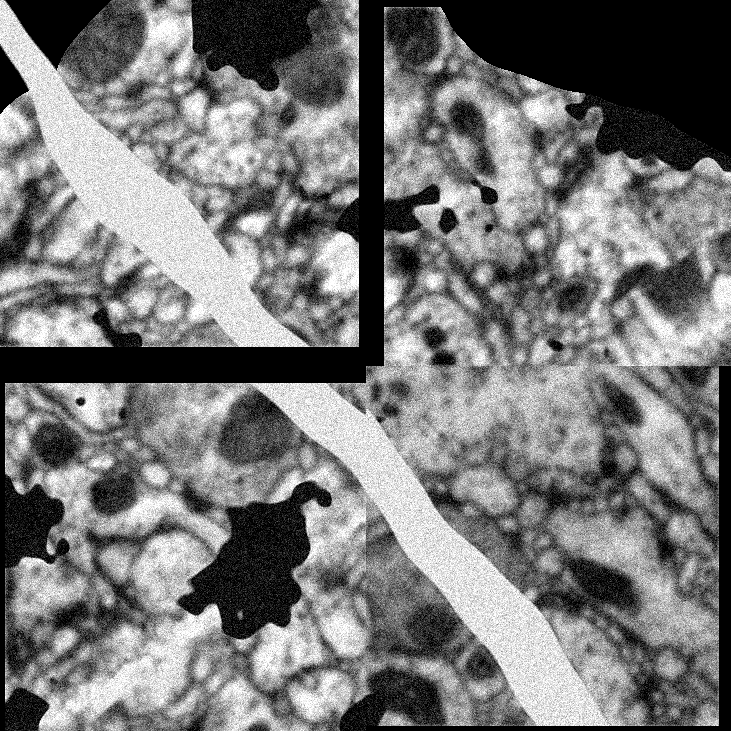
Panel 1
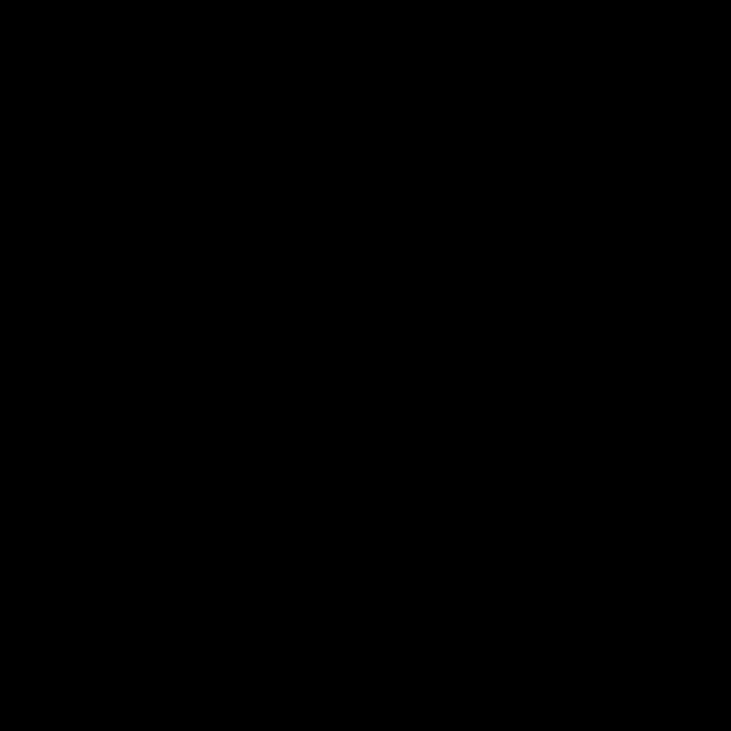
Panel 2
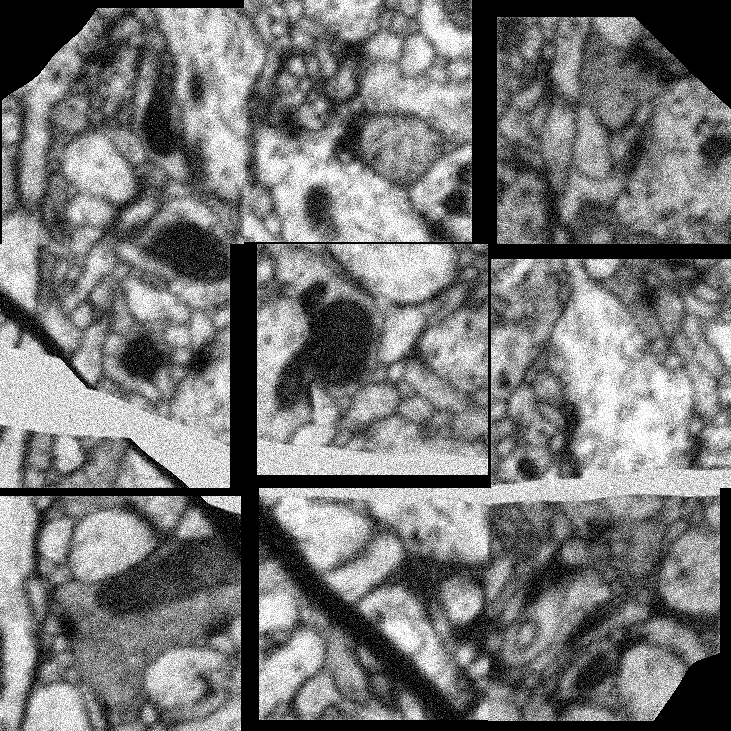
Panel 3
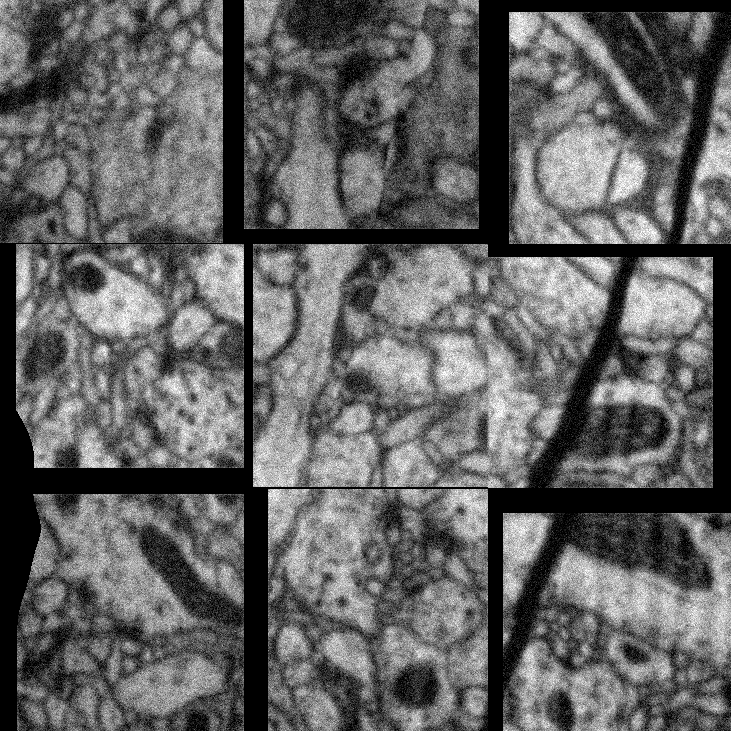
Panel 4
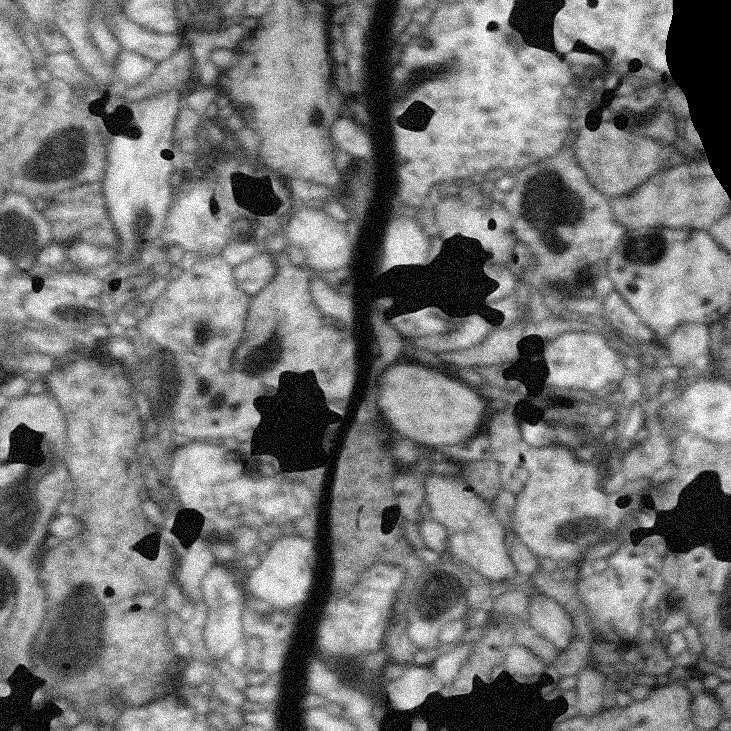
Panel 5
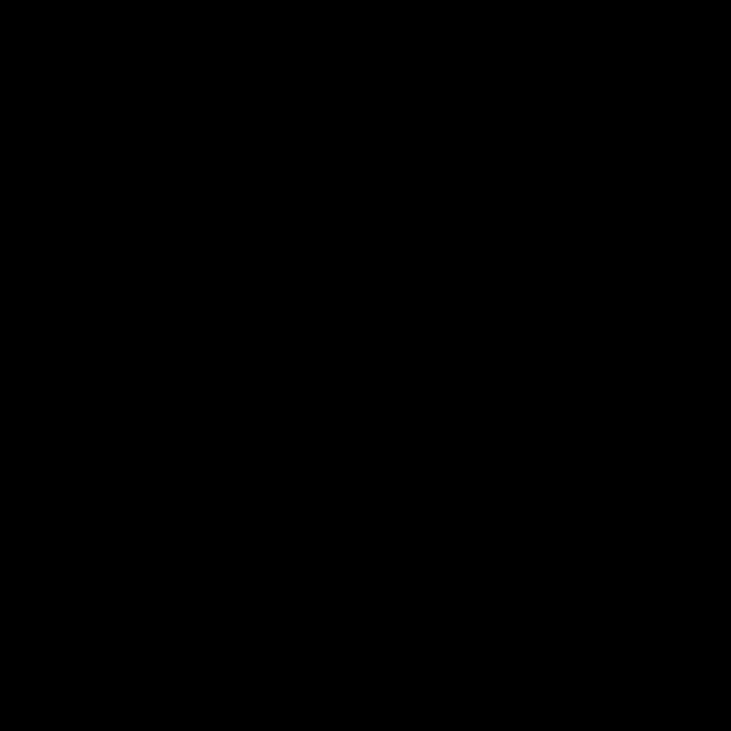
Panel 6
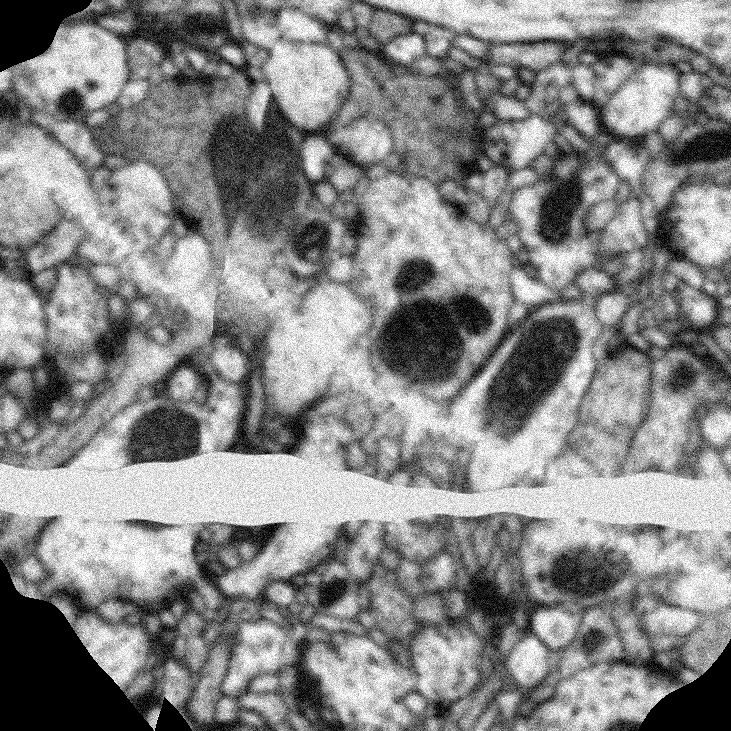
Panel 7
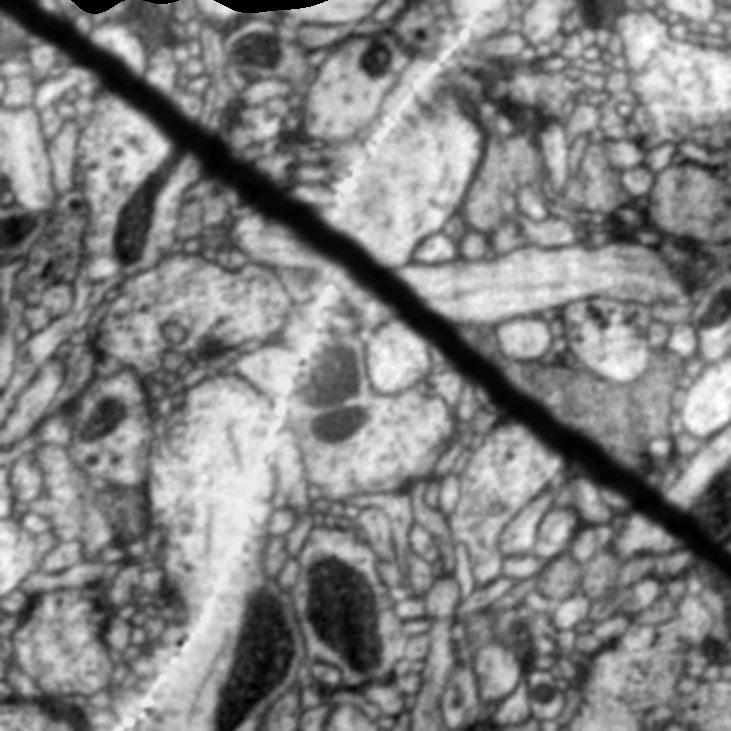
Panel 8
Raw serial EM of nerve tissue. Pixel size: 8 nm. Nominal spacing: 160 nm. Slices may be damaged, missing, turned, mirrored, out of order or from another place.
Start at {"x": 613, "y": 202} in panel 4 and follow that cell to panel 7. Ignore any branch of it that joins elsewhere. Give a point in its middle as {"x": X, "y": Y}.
{"x": 289, "y": 22}

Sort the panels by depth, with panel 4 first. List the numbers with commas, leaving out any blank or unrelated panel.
4, 8, 3, 7, 5, 1

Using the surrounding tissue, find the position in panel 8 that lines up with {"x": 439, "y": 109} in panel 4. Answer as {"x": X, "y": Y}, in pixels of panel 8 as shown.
{"x": 579, "y": 404}

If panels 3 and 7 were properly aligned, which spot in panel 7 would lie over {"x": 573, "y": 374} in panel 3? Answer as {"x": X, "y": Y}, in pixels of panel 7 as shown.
{"x": 425, "y": 641}

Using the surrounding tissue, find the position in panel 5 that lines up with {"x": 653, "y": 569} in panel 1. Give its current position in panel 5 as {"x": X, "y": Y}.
{"x": 256, "y": 42}

